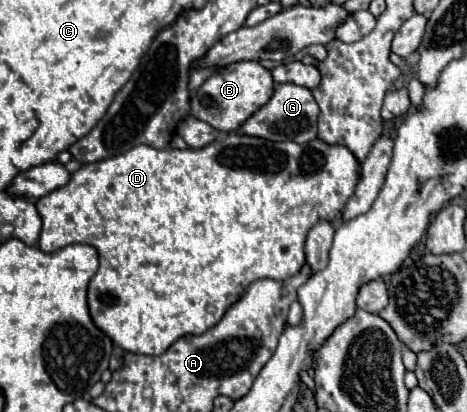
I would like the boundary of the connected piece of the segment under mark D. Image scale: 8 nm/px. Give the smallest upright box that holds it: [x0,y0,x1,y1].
[35,132,359,354]

